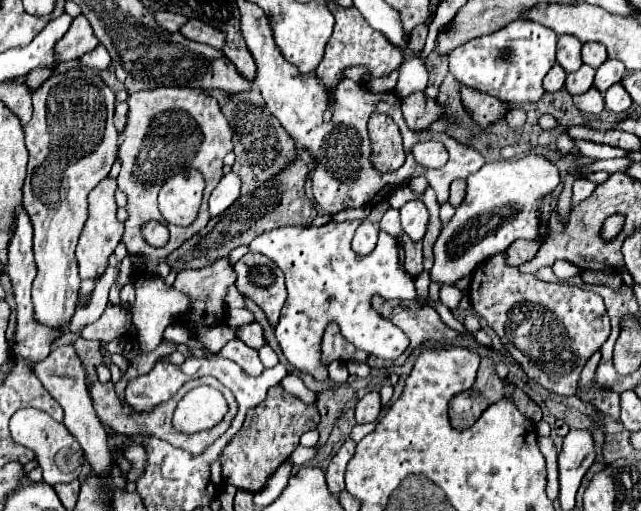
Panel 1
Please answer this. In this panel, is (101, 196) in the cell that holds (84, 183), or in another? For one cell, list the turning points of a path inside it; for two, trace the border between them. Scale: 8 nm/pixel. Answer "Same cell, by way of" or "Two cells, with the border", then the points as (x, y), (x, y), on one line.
Two cells, with the border (79, 273), (75, 252), (84, 225), (88, 220), (88, 199), (90, 193), (98, 186), (98, 183), (109, 177)

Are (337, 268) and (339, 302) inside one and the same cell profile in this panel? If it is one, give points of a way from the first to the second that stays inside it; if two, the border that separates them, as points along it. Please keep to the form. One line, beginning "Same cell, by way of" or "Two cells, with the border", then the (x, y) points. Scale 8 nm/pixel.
Same cell, by way of (339, 285)

